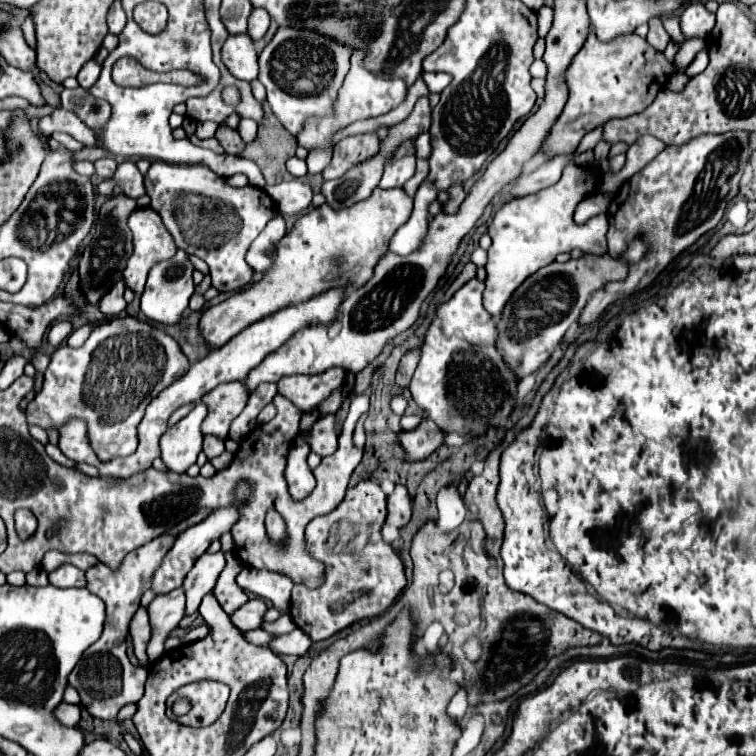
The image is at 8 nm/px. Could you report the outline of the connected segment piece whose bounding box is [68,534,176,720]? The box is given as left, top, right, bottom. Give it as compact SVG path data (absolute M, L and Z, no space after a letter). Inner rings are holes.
M164 534L152 540L152 544L144 544L138 550L130 552L122 566L112 572L102 562L94 564L86 570L86 588L100 596L106 604L106 622L102 636L82 654L78 664L68 676L68 684L74 686L80 694L80 700L84 708L94 716L102 720L114 720L118 710L128 702L138 702L144 694L144 682L148 678L148 668L132 666L126 656L126 634L128 634L128 622L136 614L140 606L142 594L150 588L150 576L156 572L158 564L162 564L166 550L174 546L176 536Z

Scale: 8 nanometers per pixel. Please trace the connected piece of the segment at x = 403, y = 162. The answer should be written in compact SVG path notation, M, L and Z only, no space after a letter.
M402 156L402 158L390 158L384 168L384 176L378 184L382 190L392 190L392 188L402 188L406 180L414 176L416 170L416 158L414 156Z

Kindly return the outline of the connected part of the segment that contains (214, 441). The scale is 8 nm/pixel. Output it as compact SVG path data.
M204 436L202 450L206 452L208 458L214 458L224 452L224 440L218 440L218 436Z

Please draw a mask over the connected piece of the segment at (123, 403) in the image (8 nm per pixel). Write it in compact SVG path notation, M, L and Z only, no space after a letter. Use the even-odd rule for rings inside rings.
M120 316L96 328L86 340L86 344L82 344L80 348L70 348L68 344L62 344L52 352L50 364L44 372L42 390L28 404L26 416L30 424L38 424L42 428L50 428L50 426L60 428L70 416L82 416L88 422L90 442L100 460L130 456L138 446L138 424L144 416L146 406L164 388L168 388L172 382L182 378L188 372L188 368L190 368L188 358L184 356L178 342L170 334L138 318Z

